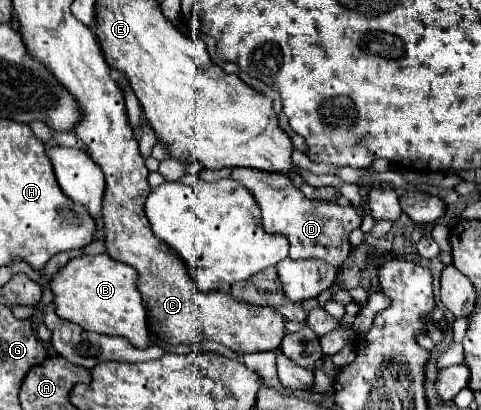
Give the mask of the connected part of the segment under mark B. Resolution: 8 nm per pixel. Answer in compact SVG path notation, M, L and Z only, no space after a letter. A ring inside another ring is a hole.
M108 254L72 258L50 282L56 314L88 332L124 336L132 346L148 346L146 308L136 286L136 270L128 264L112 260Z

